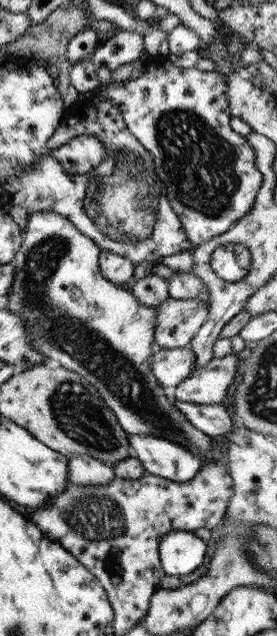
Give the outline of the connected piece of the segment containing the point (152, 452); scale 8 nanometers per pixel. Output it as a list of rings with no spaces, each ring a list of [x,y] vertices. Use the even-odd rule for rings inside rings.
[[[141,435],[129,436],[128,439],[148,474],[185,483],[193,479],[203,465],[199,457],[175,443]]]

